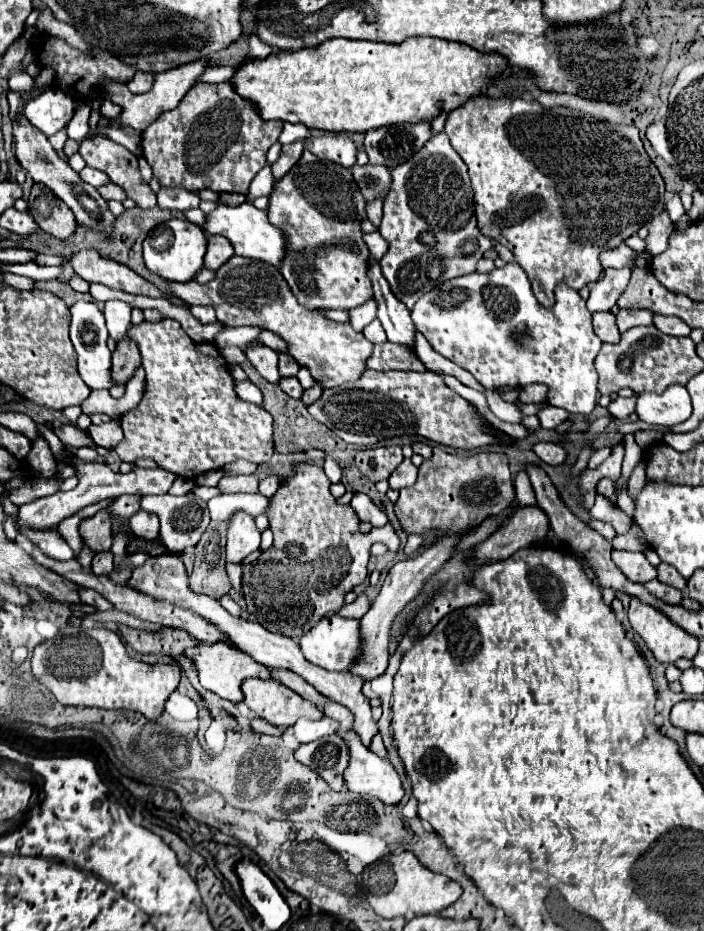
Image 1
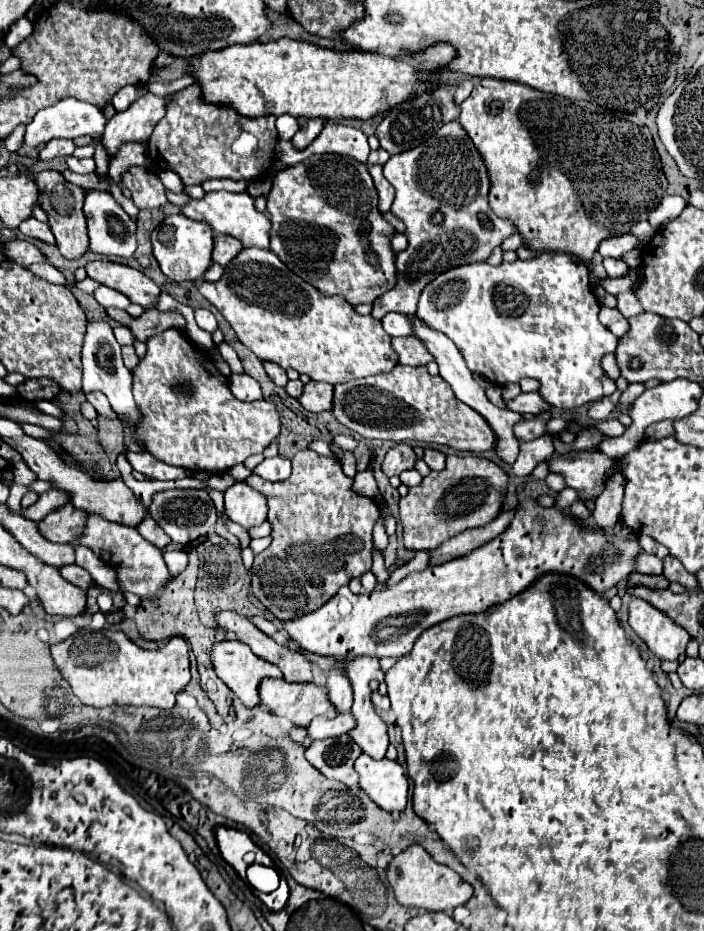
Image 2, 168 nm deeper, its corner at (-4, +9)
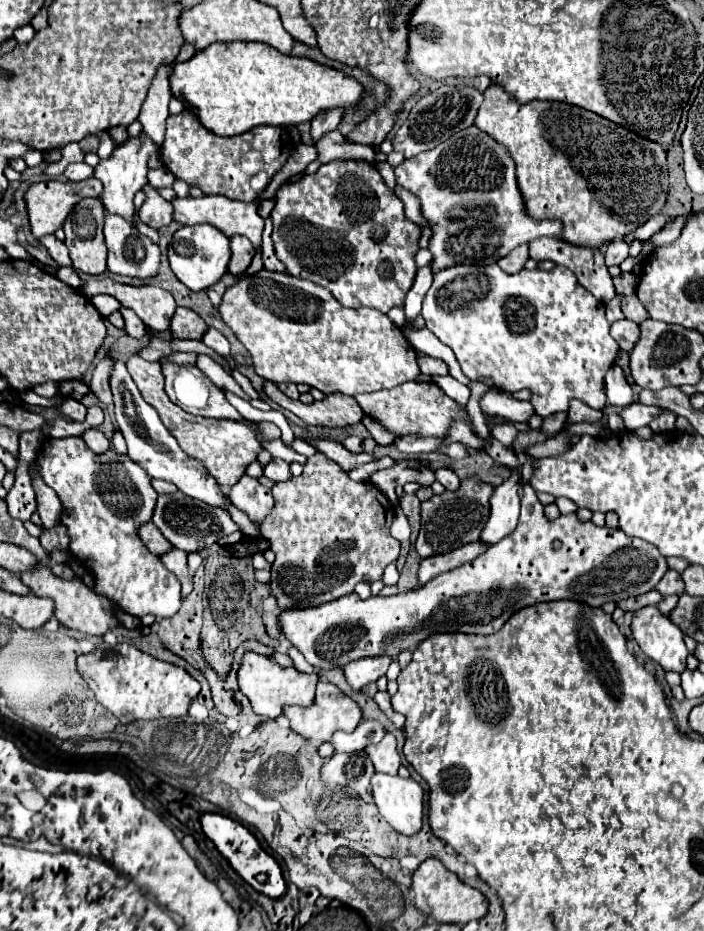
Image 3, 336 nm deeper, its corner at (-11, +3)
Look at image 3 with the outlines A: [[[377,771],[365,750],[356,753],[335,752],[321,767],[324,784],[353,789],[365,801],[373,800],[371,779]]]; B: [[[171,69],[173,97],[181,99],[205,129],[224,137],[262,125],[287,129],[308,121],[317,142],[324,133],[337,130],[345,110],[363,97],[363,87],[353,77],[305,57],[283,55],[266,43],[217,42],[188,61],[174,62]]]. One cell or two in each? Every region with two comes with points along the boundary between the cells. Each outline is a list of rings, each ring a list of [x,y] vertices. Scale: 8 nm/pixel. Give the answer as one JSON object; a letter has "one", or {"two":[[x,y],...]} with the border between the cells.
{"A":"one","B":{"two":[[344,110],[341,107],[328,108],[325,111],[321,111],[311,122]]}}

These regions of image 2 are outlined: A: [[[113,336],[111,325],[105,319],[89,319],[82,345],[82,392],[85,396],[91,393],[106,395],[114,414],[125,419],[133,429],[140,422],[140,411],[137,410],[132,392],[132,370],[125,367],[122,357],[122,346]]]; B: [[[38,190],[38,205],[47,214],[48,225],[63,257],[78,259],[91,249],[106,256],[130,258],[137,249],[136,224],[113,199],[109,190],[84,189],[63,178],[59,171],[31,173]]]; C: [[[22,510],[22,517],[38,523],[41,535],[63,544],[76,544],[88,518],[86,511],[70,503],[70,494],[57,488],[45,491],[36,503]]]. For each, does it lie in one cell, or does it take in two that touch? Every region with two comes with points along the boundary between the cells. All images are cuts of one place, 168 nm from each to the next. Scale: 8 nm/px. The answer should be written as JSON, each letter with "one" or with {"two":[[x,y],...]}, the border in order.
{"A":"one","B":{"two":[[84,189],[82,211],[86,221],[89,247]]},"C":{"two":[[69,503],[56,508],[38,523]]}}

